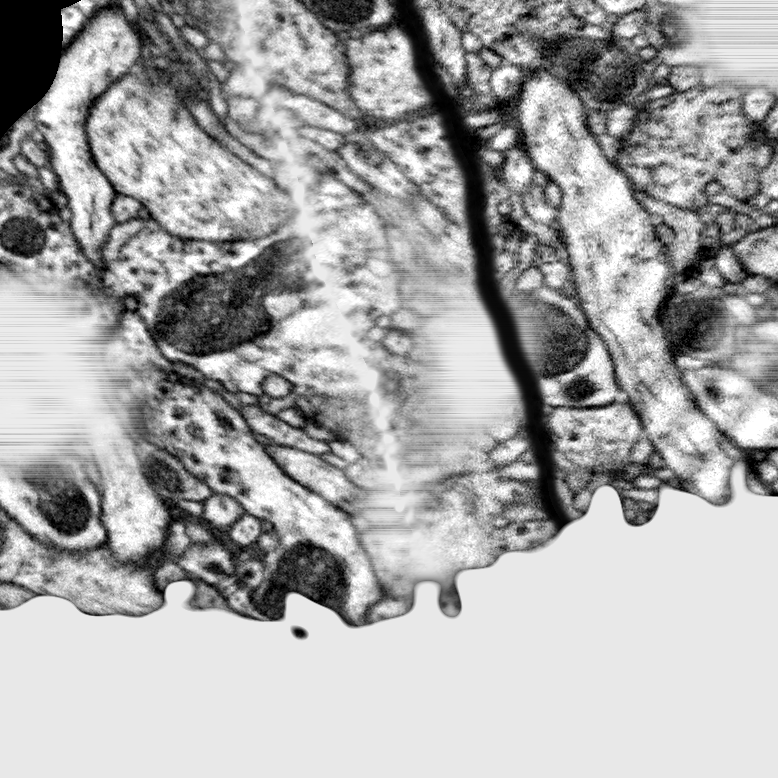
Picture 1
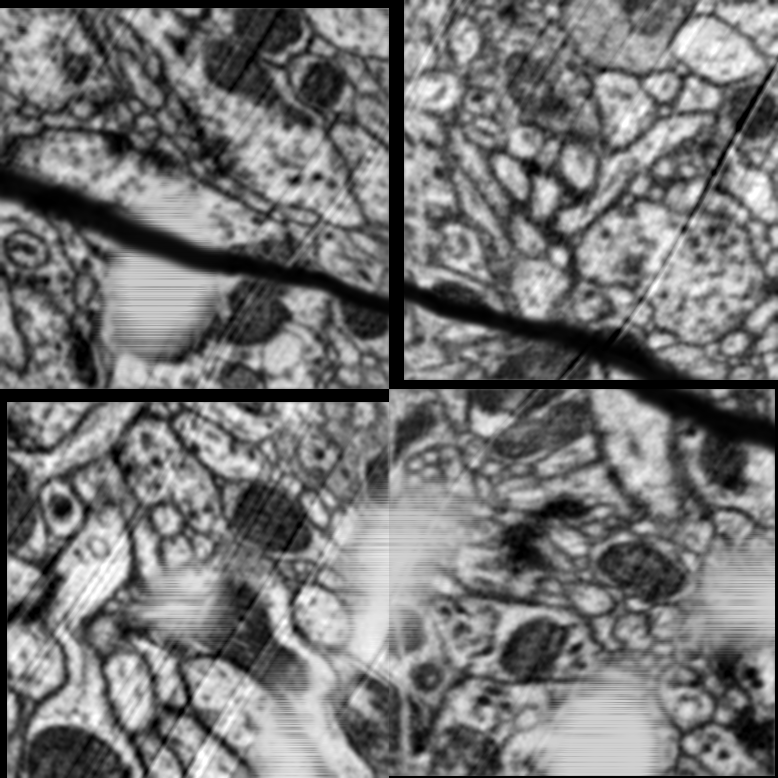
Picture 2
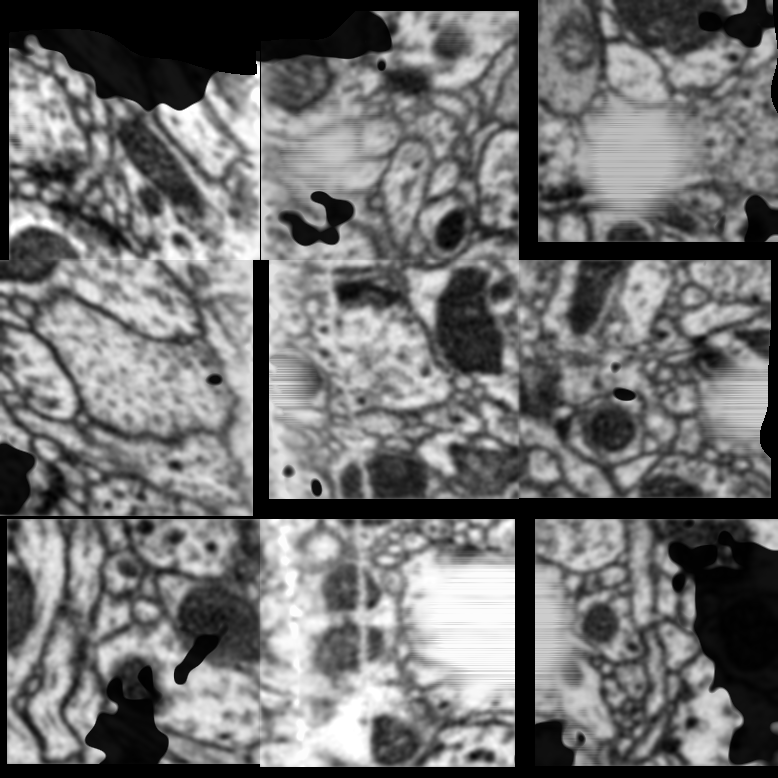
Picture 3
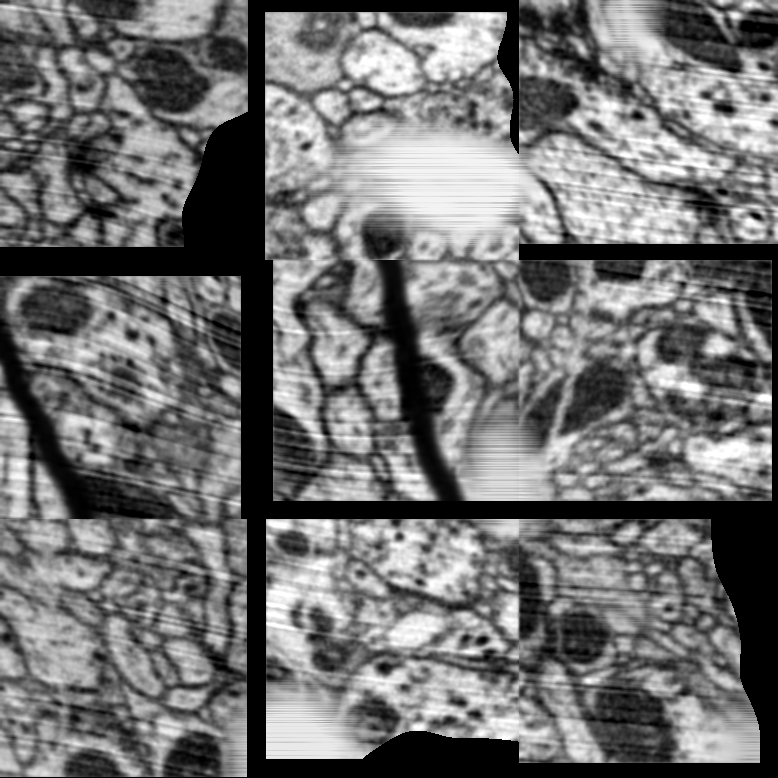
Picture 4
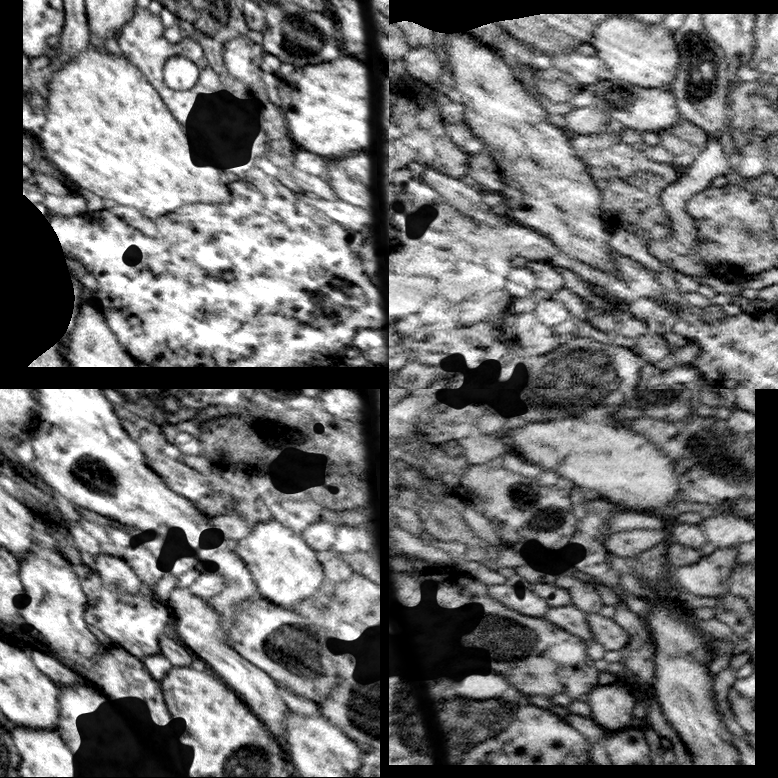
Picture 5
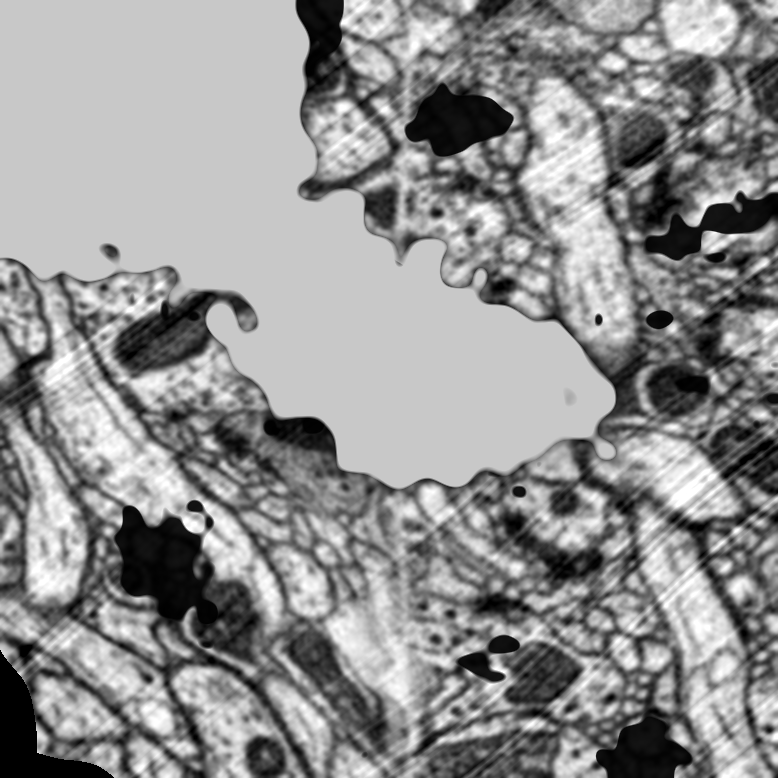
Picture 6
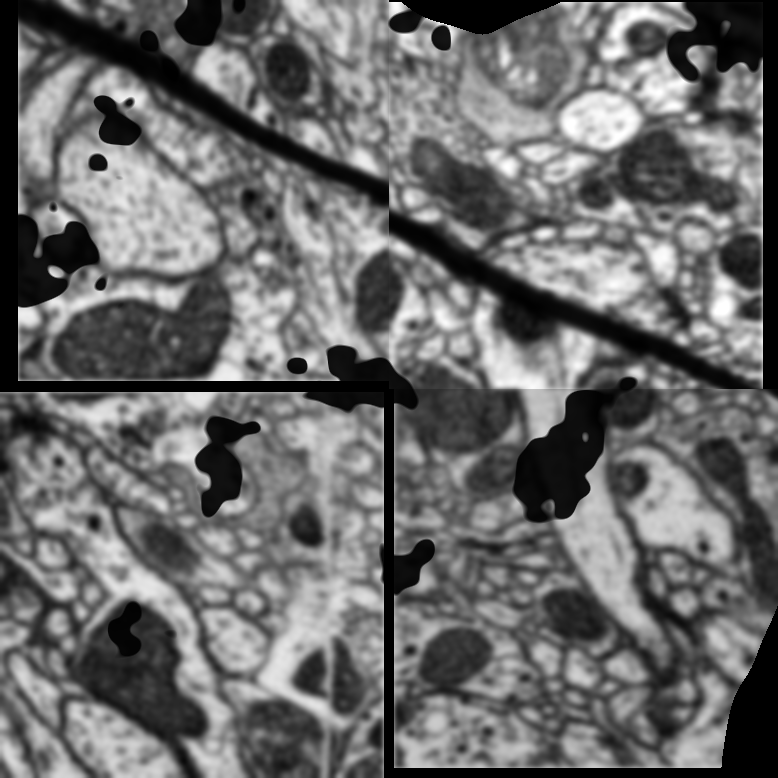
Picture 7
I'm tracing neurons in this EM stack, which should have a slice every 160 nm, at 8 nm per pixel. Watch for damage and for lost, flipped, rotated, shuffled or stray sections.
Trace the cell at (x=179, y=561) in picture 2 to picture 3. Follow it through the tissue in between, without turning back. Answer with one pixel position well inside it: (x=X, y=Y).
(x=113, y=615)

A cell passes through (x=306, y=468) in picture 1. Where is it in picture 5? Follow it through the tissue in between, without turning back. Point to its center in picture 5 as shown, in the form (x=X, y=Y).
(x=182, y=480)

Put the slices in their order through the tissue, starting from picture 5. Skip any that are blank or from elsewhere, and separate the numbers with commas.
5, 6, 1, 7, 2, 4, 3

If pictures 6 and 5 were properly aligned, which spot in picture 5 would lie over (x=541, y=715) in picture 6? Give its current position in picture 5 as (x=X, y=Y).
(x=496, y=672)

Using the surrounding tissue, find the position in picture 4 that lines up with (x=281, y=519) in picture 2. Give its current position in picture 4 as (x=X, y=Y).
(x=136, y=512)

